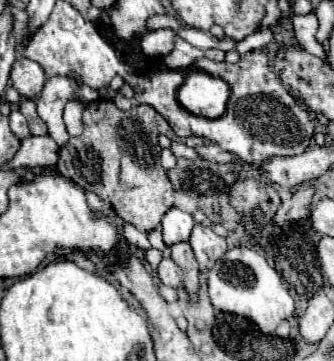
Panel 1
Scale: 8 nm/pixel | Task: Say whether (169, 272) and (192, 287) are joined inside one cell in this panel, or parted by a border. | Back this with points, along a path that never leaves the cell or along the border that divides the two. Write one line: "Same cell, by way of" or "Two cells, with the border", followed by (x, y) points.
Two cells, with the border (170, 256), (171, 259), (173, 259), (173, 261), (179, 266), (179, 269), (182, 271), (182, 287)

